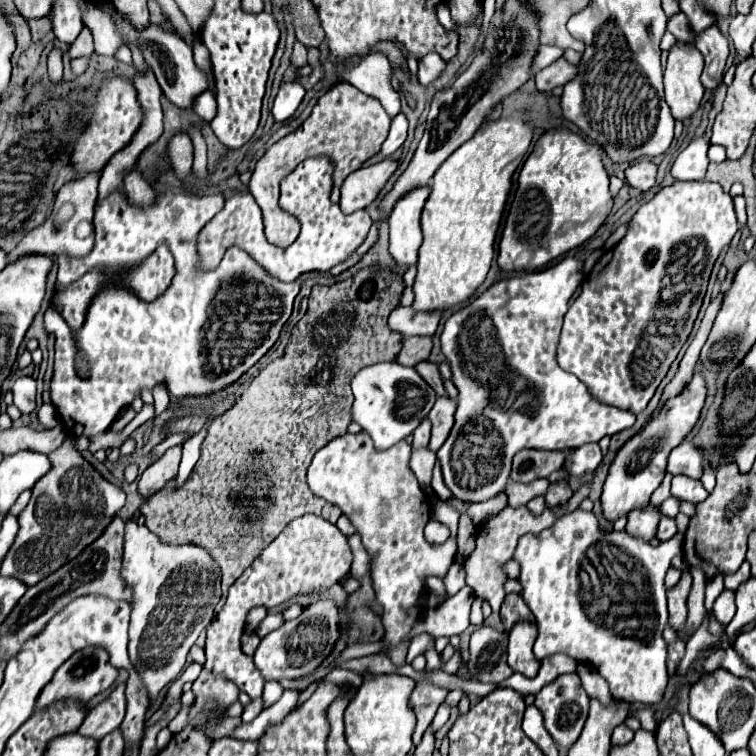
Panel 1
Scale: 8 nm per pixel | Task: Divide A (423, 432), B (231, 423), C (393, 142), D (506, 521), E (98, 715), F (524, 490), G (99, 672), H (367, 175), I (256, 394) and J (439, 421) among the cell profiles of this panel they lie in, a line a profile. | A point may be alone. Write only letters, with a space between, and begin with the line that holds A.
A
B I
C
D
E
F
G
H
J

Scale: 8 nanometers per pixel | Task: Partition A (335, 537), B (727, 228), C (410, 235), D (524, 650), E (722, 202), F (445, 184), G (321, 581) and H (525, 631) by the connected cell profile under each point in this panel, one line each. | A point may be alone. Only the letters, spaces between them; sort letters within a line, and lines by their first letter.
A G
B E
C
D H
F

